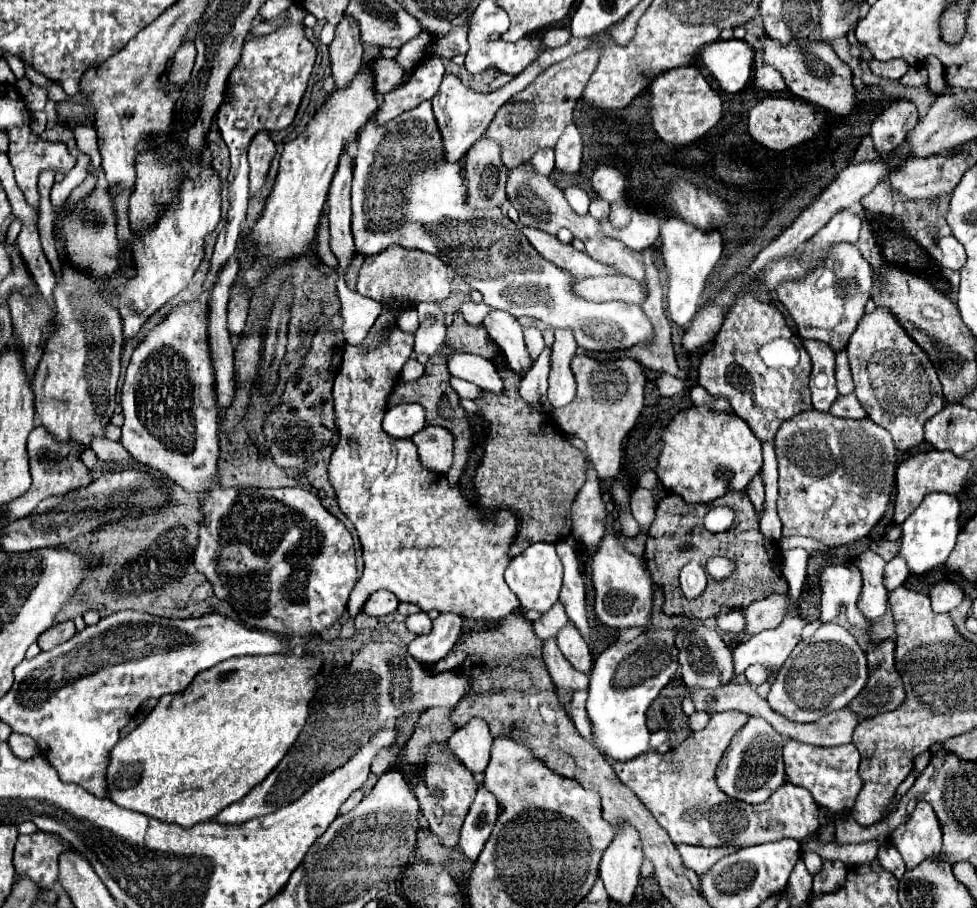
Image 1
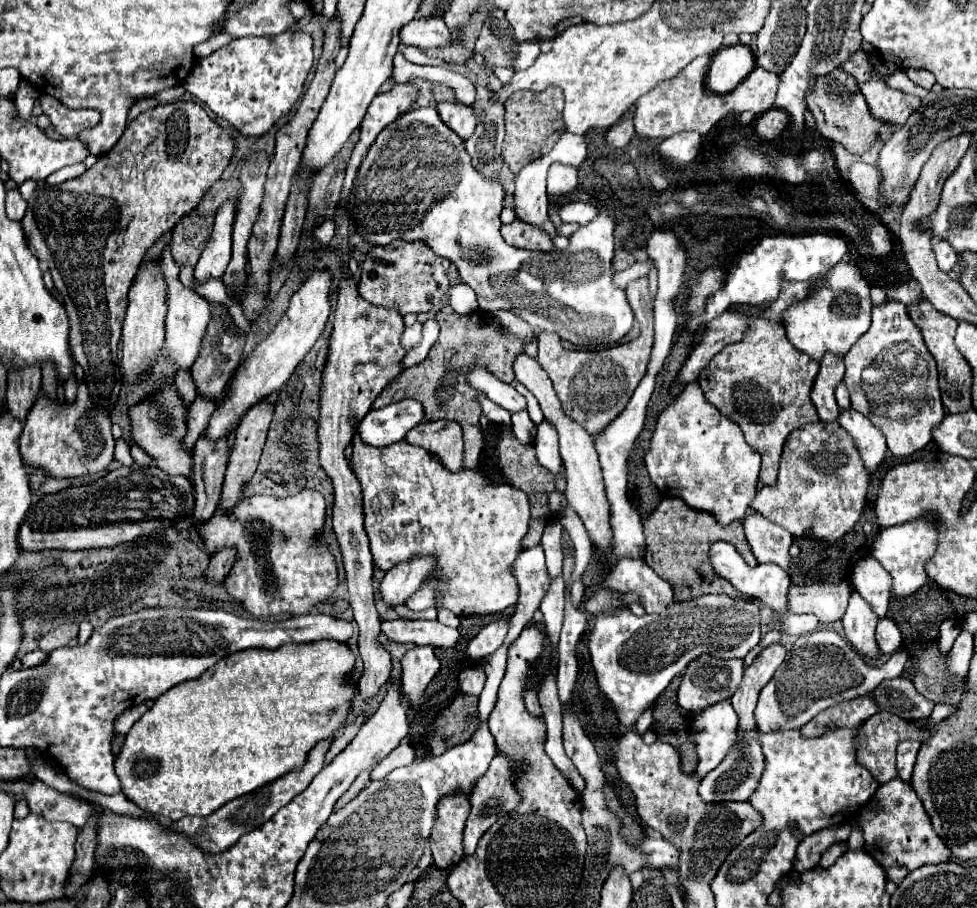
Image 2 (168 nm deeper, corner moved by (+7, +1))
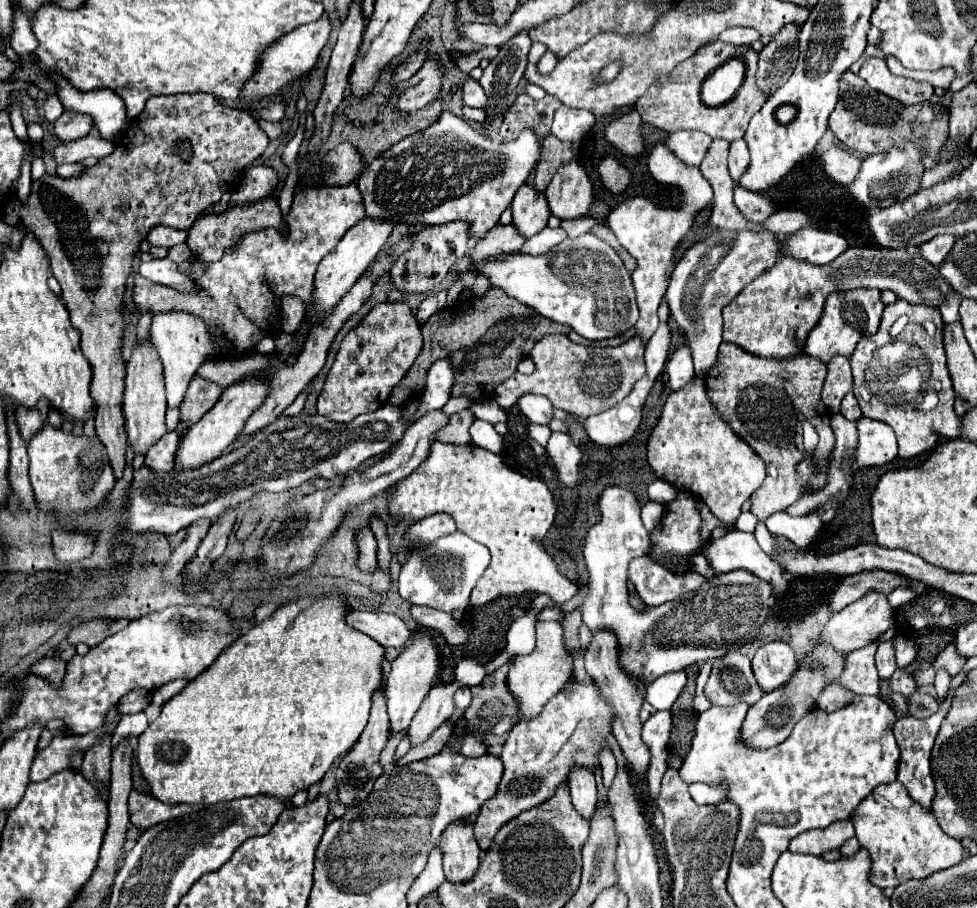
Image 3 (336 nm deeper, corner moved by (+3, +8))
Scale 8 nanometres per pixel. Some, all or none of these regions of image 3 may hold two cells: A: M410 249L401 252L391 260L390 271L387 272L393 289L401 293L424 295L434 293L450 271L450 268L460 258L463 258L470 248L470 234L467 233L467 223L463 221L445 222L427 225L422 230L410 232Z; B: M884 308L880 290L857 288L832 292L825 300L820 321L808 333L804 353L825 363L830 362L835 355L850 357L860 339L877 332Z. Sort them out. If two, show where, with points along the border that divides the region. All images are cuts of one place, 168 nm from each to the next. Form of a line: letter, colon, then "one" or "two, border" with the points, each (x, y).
A: one
B: one

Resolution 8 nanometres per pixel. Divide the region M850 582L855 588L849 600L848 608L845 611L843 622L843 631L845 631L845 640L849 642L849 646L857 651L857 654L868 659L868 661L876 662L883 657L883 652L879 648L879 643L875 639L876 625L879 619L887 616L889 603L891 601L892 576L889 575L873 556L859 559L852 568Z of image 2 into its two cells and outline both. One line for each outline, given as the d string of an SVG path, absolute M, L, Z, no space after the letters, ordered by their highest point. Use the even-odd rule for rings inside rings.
M873 556L859 559L852 568L850 582L855 592L864 598L877 619L887 616L891 601L892 576Z
M855 593L851 596L844 618L841 620L845 631L844 638L857 654L873 662L883 657L883 652L875 639L879 619L861 595Z

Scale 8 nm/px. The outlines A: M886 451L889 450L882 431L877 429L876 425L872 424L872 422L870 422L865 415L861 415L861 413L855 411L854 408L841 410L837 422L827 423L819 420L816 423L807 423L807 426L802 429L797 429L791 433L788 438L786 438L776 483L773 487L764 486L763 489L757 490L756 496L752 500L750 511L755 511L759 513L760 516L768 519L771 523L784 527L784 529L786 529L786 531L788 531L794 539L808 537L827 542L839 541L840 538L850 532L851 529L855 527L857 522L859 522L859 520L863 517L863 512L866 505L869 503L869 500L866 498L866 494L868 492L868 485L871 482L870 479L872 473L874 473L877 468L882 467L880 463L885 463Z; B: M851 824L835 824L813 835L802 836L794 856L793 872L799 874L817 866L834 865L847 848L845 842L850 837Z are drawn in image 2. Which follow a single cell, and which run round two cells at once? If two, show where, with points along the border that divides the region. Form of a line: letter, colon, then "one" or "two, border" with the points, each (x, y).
A: two, border (836, 422), (851, 439), (859, 453), (862, 465), (871, 473)
B: two, border (844, 842), (834, 843), (820, 857), (819, 865)

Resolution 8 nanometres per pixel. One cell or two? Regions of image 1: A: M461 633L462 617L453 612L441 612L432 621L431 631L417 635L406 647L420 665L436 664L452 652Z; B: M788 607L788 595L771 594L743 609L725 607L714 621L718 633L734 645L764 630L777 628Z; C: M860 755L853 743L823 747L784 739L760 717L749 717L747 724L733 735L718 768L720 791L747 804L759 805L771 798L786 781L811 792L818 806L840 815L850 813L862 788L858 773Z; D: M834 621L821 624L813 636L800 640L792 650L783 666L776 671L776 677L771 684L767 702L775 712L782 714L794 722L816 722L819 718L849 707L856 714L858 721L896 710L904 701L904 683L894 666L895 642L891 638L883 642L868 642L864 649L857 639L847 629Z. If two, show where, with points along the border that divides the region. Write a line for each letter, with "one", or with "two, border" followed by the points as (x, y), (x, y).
A: one
B: two, border (740, 609), (739, 611), (743, 619), (743, 633), (747, 637)
C: two, border (785, 740), (782, 747), (782, 758), (786, 780)
D: two, border (864, 649), (867, 678), (863, 687), (848, 703), (848, 706)

